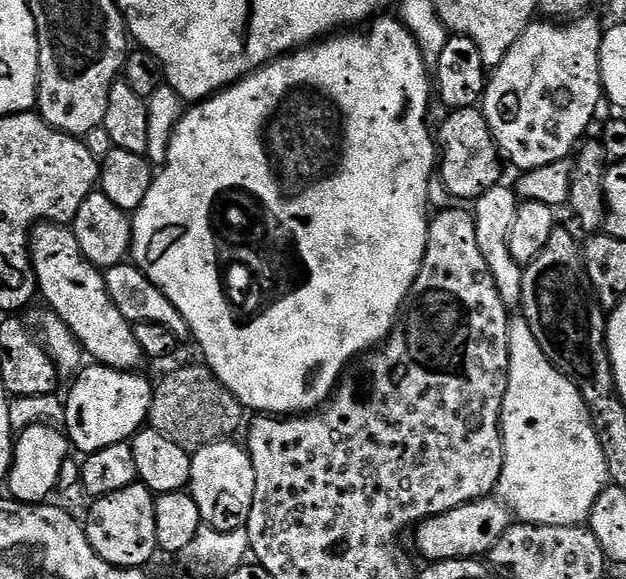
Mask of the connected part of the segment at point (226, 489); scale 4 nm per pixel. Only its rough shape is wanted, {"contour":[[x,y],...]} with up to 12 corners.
{"contour":[[236,441],[192,453],[189,493],[210,528],[244,528],[255,472]]}

